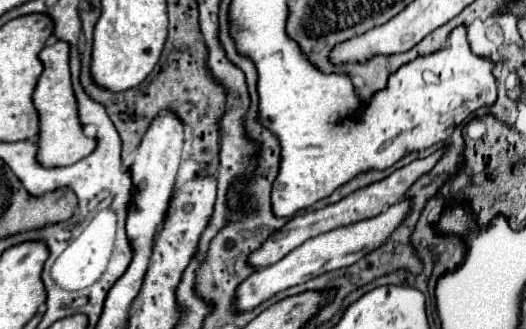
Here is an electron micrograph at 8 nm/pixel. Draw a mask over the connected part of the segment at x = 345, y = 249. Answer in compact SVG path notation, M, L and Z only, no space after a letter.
M402 198L400 202L392 204L388 210L384 210L382 214L378 214L374 218L360 220L356 224L330 230L326 234L320 234L320 236L304 242L300 248L292 250L282 260L278 260L276 264L272 264L268 268L260 268L256 274L246 278L238 286L238 294L236 294L238 310L252 310L260 302L268 300L272 294L278 294L290 286L302 284L302 282L306 282L314 276L320 276L324 272L346 268L346 266L362 260L368 252L372 252L372 248L380 248L380 244L384 244L384 240L388 240L388 236L404 222L406 216L408 216L408 198Z

